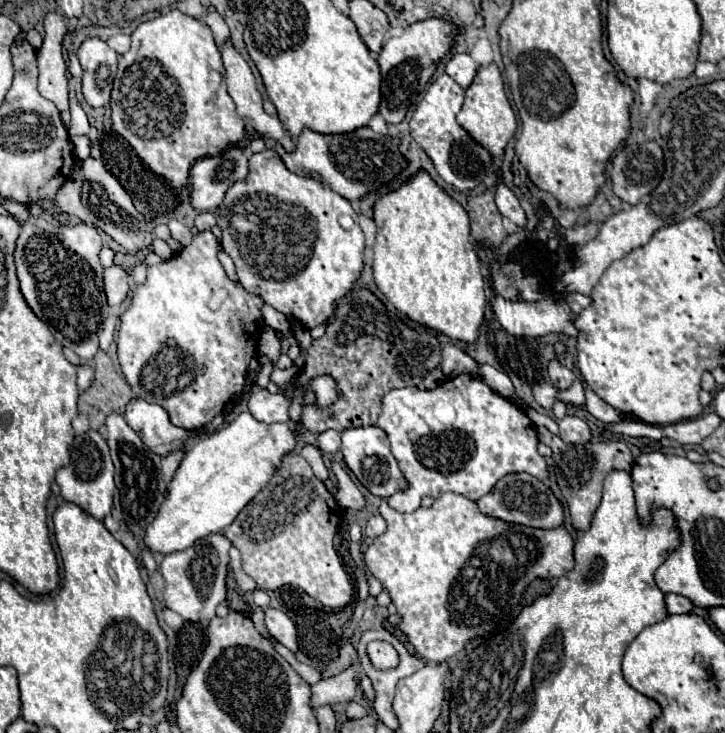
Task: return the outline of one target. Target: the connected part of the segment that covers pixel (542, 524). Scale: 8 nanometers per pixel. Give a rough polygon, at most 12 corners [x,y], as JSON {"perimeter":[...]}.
{"perimeter":[[510,473],[476,501],[494,519],[556,529],[564,511],[528,473]]}

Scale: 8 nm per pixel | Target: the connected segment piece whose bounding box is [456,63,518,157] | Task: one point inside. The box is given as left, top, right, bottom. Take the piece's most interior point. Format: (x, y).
(486, 114)

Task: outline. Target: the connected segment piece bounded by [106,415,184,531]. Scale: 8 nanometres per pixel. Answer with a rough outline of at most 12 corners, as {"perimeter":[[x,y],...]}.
{"perimeter":[[108,415],[114,507],[144,531],[184,455],[158,457]]}

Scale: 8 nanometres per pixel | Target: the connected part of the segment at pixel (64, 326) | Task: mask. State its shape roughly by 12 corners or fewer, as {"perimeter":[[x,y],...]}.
{"perimeter":[[46,217],[14,251],[28,307],[82,361],[108,317],[98,231]]}

